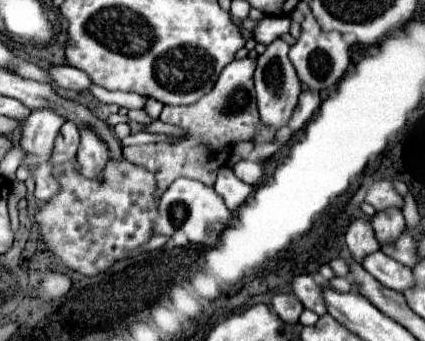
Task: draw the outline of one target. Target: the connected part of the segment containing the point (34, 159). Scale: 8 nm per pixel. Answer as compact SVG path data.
M38 108L30 112L26 126L22 128L22 140L20 140L22 148L28 152L28 158L24 160L28 168L46 162L46 158L54 148L54 138L64 122L66 118L62 118L62 114L50 108Z

